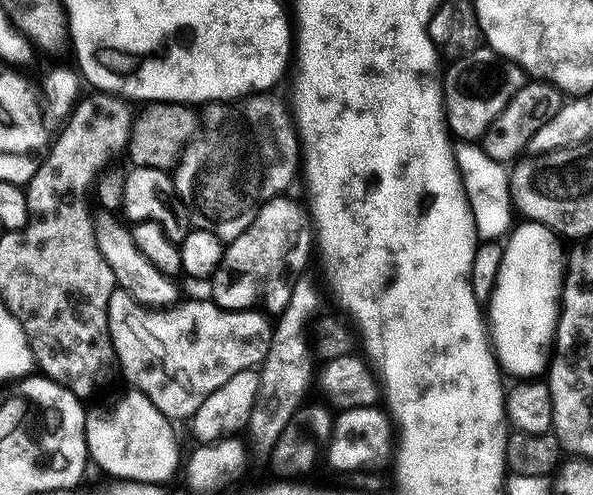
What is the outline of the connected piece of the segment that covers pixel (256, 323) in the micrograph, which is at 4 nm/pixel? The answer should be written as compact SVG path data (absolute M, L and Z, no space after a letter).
M123 288L113 290L109 300L109 330L115 347L120 376L130 381L134 390L142 392L167 418L192 418L193 413L231 375L257 369L265 360L273 338L271 321L264 312L252 309L221 309L212 299L205 301L178 300L168 307L142 305Z

